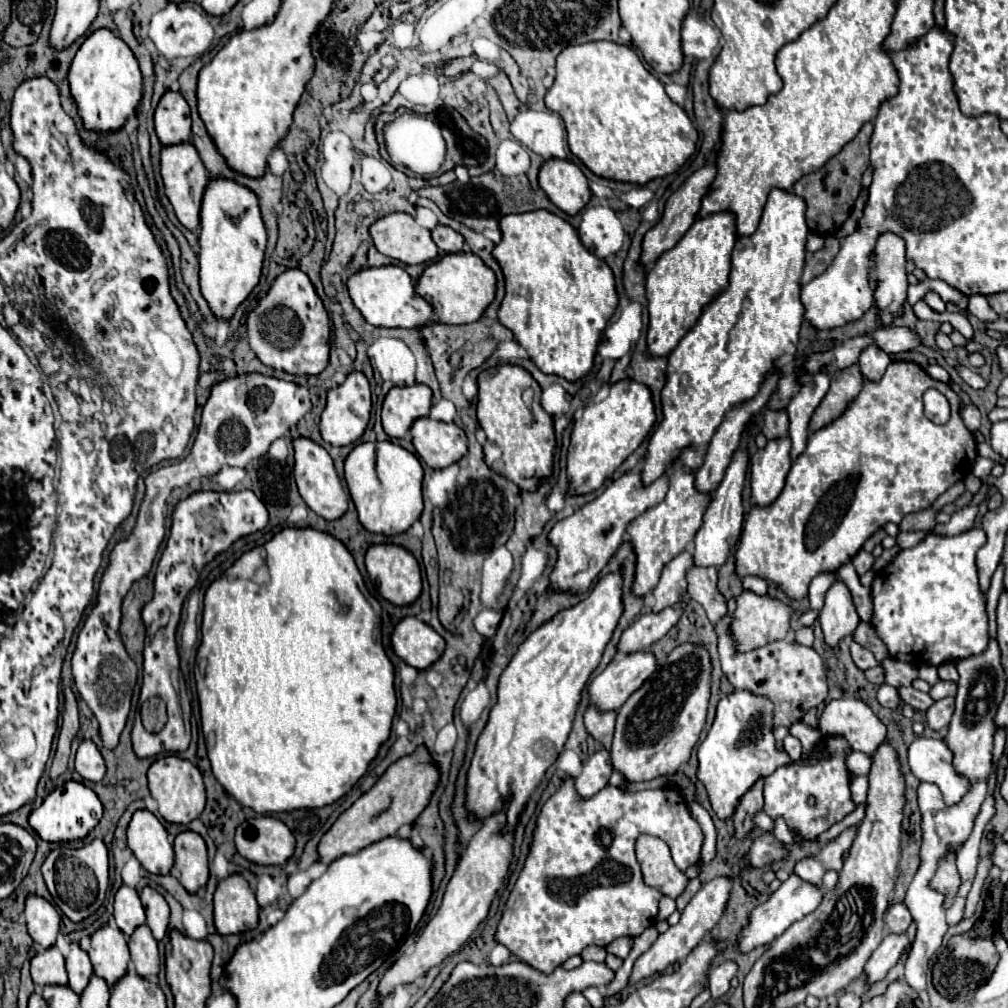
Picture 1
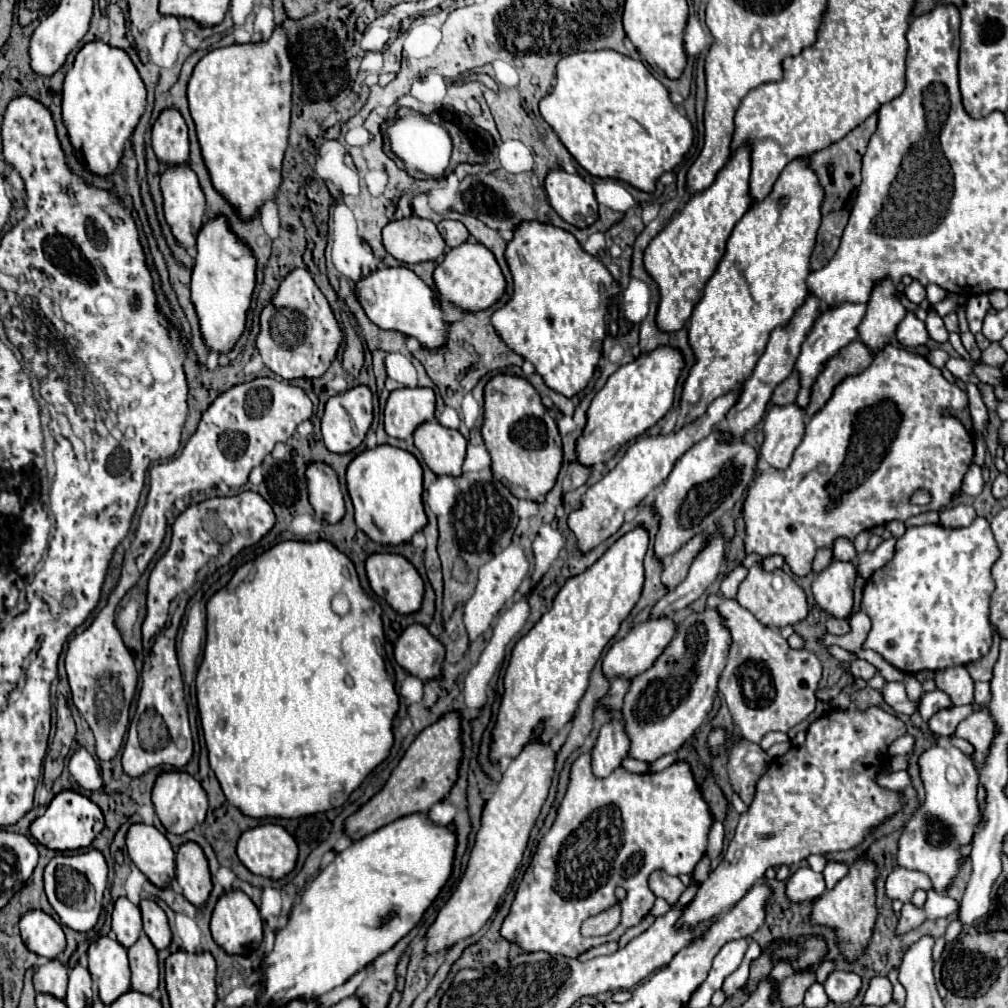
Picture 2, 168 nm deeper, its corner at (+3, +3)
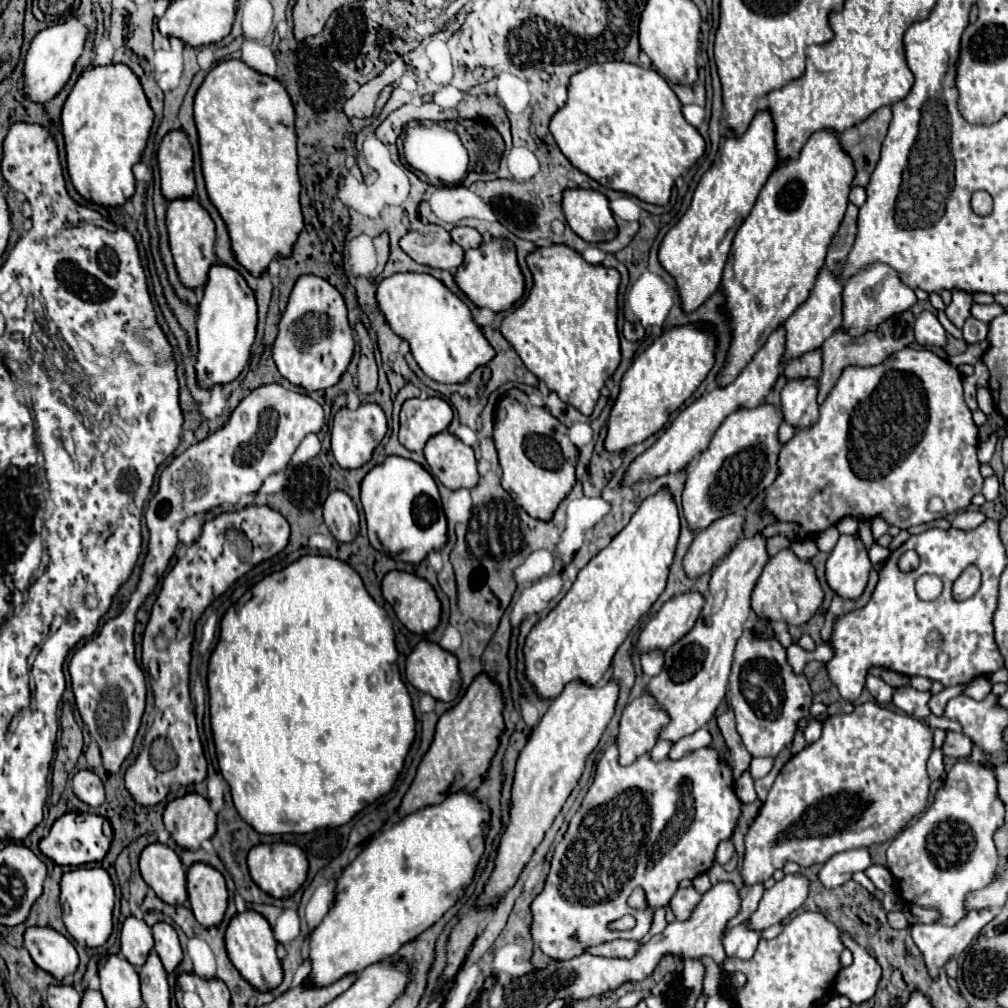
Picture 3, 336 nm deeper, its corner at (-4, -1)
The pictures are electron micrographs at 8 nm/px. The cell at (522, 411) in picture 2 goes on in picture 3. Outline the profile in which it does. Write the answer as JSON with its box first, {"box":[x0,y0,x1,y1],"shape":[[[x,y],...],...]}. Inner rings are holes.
{"box":[494,394,576,520],"shape":[[[506,394],[496,406],[494,444],[504,472],[504,490],[532,518],[550,520],[576,482],[576,448],[568,438],[568,428],[544,408],[534,408],[530,402],[522,402]]]}

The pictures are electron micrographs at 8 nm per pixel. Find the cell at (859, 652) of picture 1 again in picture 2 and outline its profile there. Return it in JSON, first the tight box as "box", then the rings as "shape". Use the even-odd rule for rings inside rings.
{"box":[849,660,877,680],"shape":[[[853,660],[851,666],[849,666],[849,672],[851,672],[853,676],[857,676],[857,678],[871,680],[877,670],[875,670],[875,666],[871,666],[871,664],[865,662],[865,660]]]}

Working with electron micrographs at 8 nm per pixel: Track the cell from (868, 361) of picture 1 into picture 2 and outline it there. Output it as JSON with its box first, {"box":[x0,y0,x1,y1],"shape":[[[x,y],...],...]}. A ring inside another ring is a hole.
{"box":[859,280,905,352],"shape":[[[889,280],[875,284],[869,298],[867,316],[859,326],[859,340],[879,352],[891,340],[903,316],[905,308],[895,294],[895,284]]]}

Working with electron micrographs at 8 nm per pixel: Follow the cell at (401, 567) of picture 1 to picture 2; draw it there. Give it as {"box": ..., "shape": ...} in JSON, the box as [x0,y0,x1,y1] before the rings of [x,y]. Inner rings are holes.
{"box":[367,554,425,614],"shape":[[[373,554],[367,558],[367,576],[373,592],[395,612],[413,614],[421,608],[425,586],[407,558],[399,554]]]}

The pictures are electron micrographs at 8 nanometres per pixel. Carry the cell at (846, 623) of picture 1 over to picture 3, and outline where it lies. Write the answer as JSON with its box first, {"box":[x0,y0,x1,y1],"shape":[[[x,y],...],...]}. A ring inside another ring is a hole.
{"box":[826,536,872,600],"shape":[[[840,536],[826,562],[826,582],[834,594],[856,600],[866,588],[872,564],[860,538]]]}

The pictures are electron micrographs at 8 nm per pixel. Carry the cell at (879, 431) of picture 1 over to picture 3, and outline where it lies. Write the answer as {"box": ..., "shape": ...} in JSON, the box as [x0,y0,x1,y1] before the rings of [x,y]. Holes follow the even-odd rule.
{"box":[764,348,984,540],"shape":[[[904,348],[886,358],[880,366],[848,366],[842,372],[834,390],[820,406],[818,422],[808,430],[796,432],[794,438],[782,446],[778,456],[778,476],[766,488],[764,508],[778,522],[794,522],[798,526],[798,540],[818,536],[846,516],[856,520],[882,518],[888,526],[906,530],[914,524],[926,524],[964,510],[970,504],[972,496],[982,490],[984,482],[976,454],[978,428],[964,402],[960,372],[930,350]],[[932,496],[944,500],[944,512],[928,510]],[[900,506],[910,508],[910,518],[898,518],[896,512]]]}

